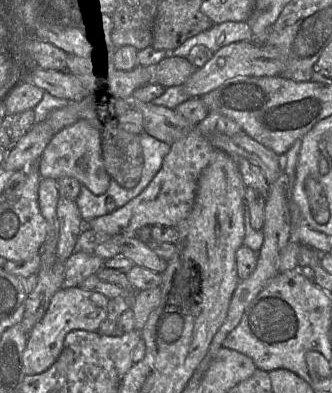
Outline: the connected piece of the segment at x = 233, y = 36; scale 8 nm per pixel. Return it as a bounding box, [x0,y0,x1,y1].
[167,21,253,57]

